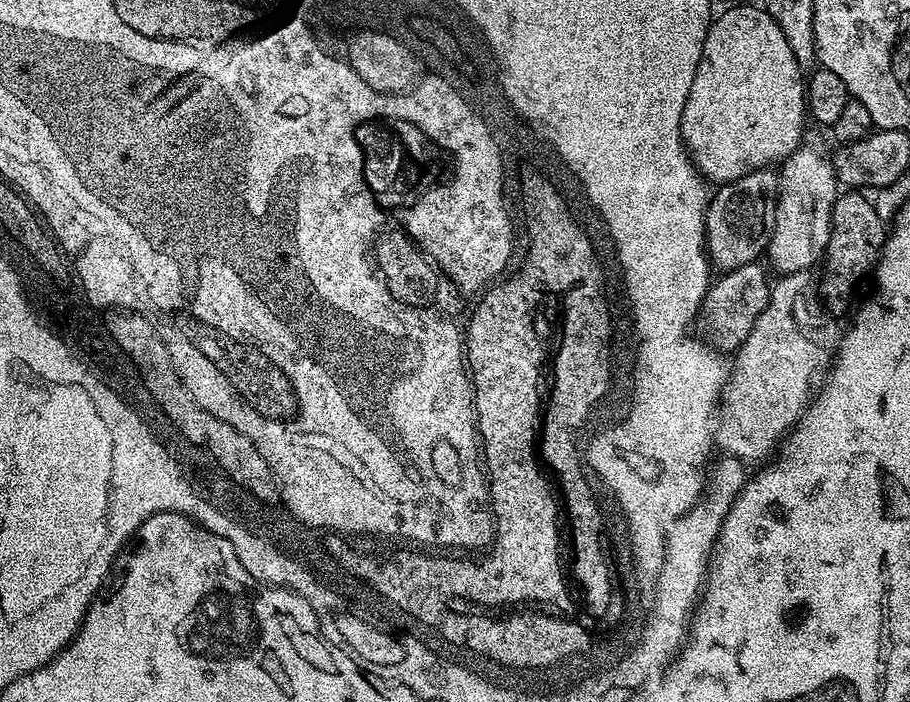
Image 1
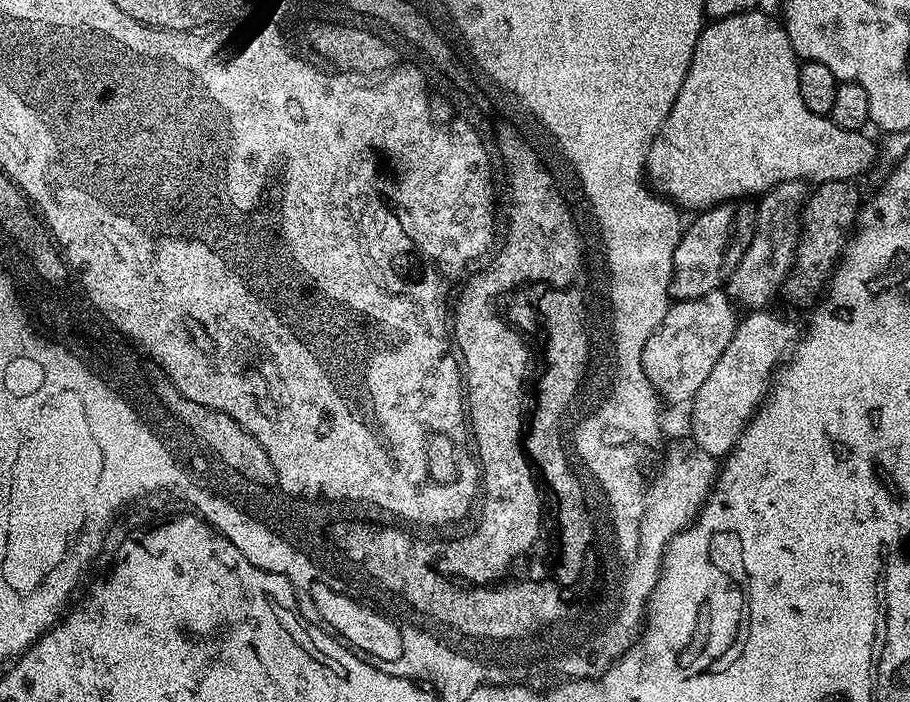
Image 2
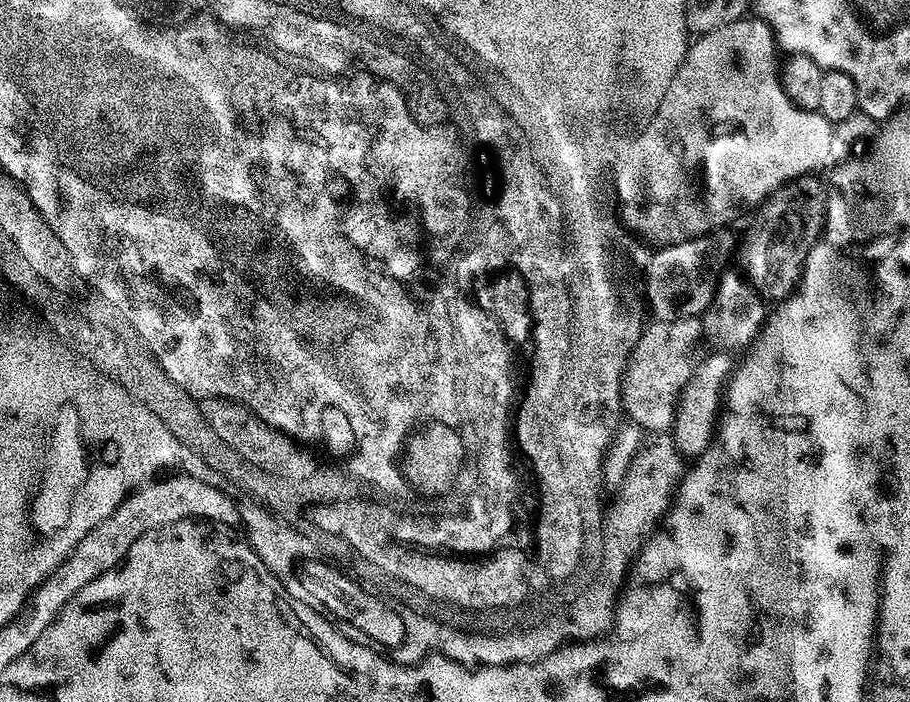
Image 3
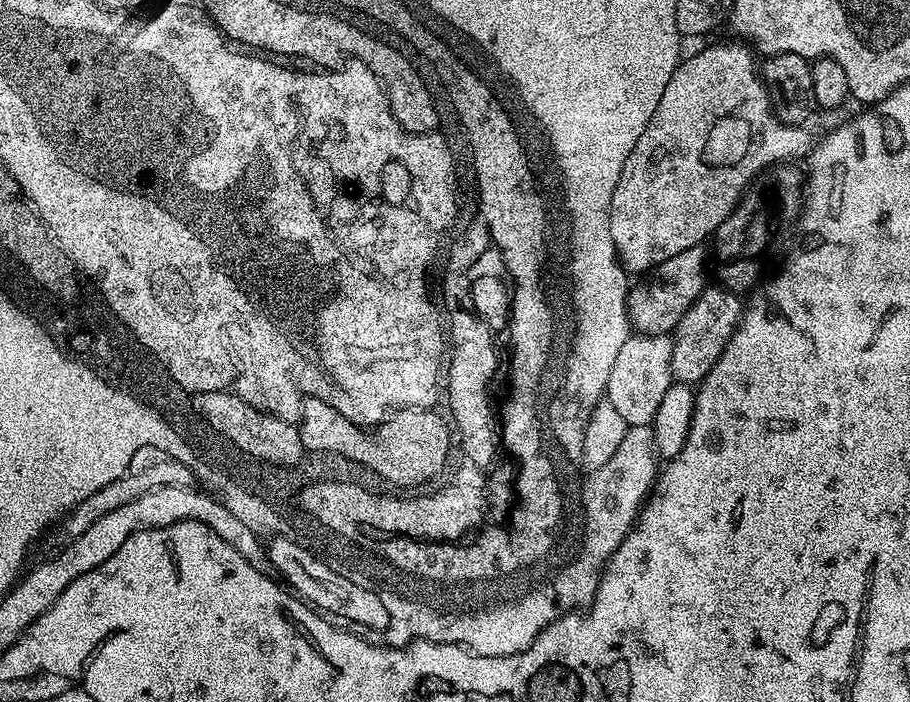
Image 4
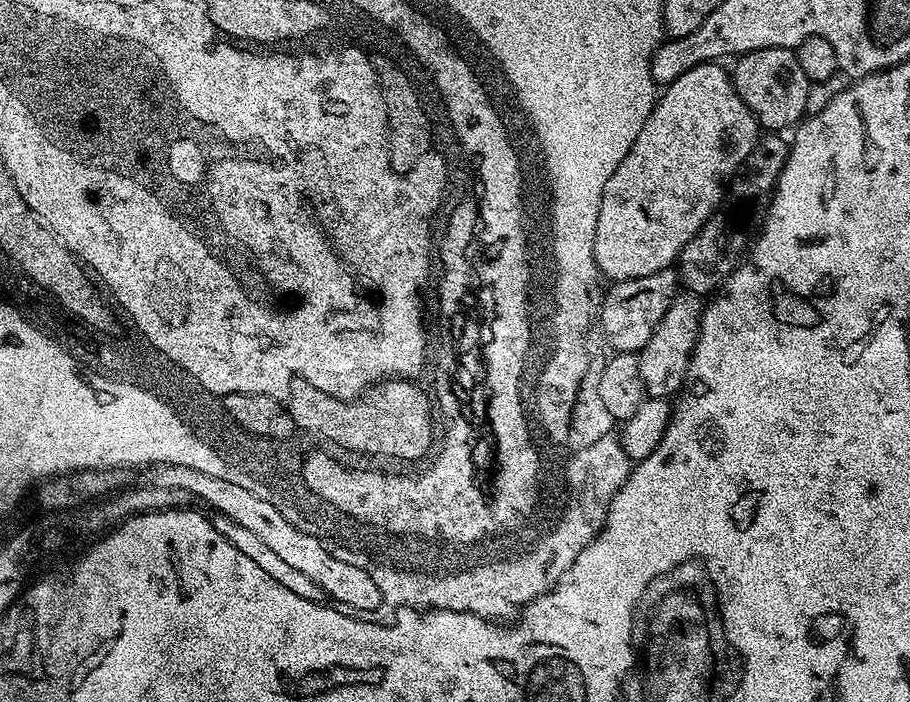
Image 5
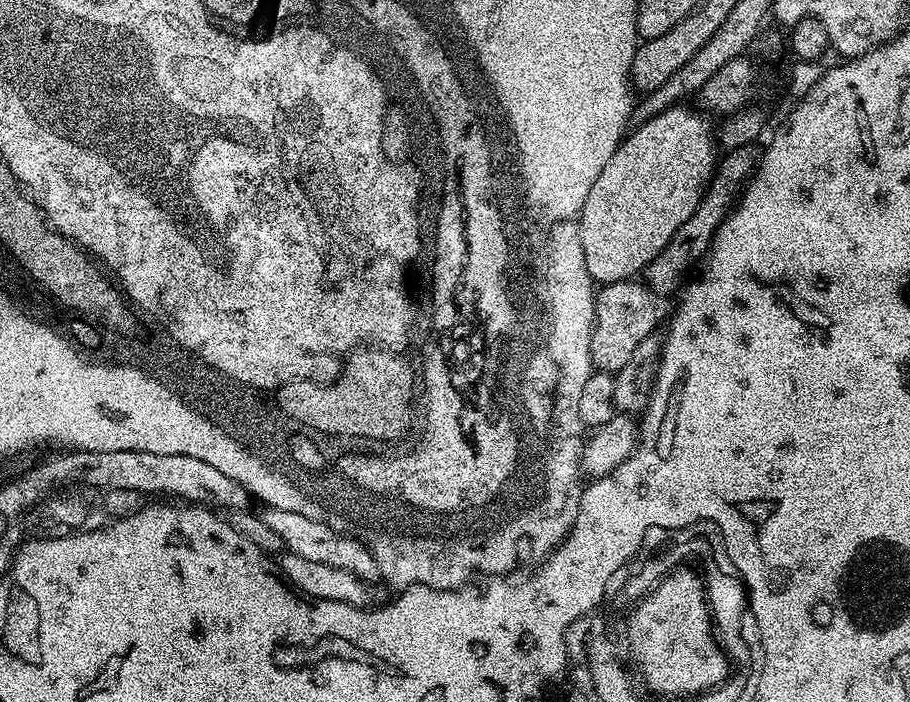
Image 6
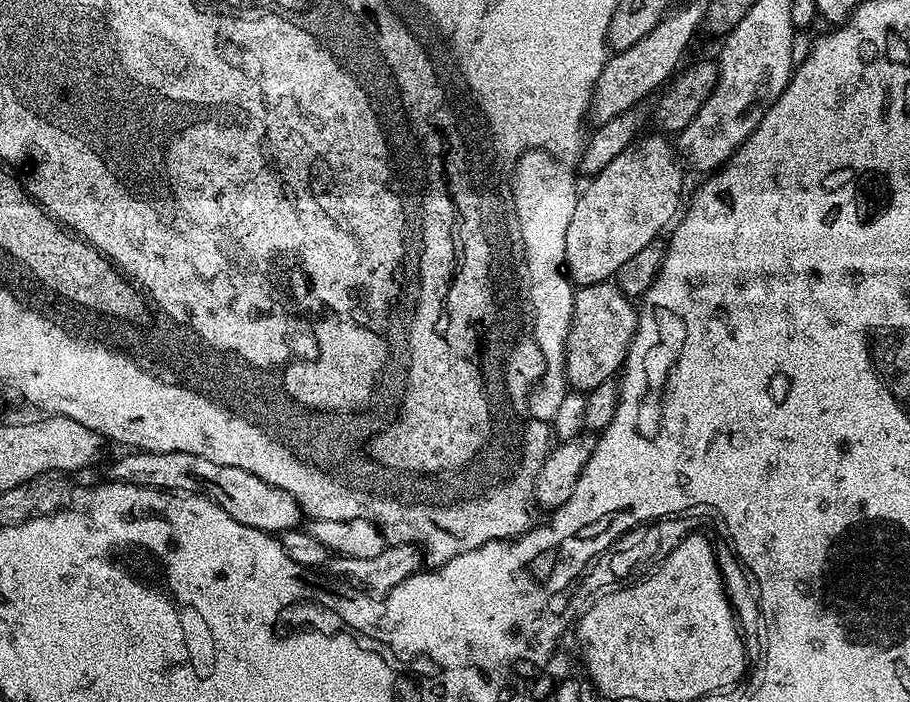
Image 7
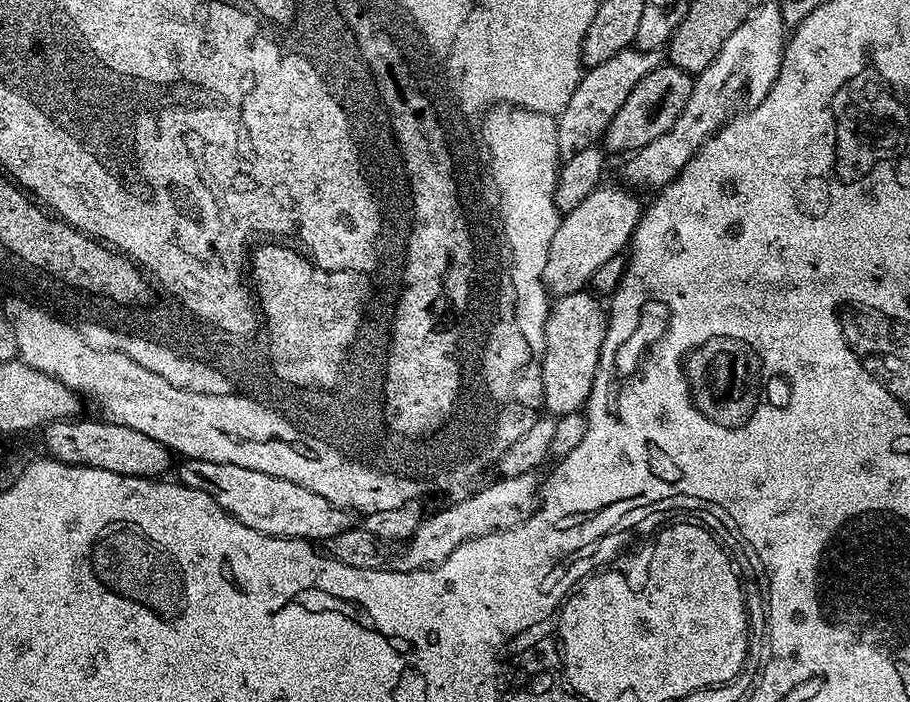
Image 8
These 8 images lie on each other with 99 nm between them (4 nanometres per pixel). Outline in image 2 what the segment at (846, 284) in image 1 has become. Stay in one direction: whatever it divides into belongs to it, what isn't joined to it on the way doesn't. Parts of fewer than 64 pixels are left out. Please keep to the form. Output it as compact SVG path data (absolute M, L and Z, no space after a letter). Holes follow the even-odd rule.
M835 180L816 184L804 201L802 231L796 242L795 259L788 271L779 295L796 308L811 310L820 303L839 264L845 244L848 243L856 226L856 217L862 206L862 195L857 185L850 180Z

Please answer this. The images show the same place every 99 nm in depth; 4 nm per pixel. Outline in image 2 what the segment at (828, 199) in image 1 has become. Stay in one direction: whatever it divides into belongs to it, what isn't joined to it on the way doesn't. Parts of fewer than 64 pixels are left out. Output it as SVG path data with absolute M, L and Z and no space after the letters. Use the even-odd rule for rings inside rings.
M787 180L763 193L756 212L756 237L750 242L742 262L726 281L726 292L741 309L764 310L780 291L795 259L796 242L802 231L804 201L810 195L805 181Z

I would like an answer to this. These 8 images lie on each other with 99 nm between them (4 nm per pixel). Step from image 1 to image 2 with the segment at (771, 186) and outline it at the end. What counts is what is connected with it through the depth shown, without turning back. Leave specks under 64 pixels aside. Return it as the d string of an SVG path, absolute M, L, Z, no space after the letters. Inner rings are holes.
M729 202L715 204L712 208L705 208L699 213L700 216L692 225L690 223L683 229L683 236L678 242L673 258L673 272L671 279L671 295L677 301L686 299L698 299L703 295L710 294L716 289L725 287L729 274L736 269L738 262L746 254L750 242L756 237L756 212L757 205L752 202Z

